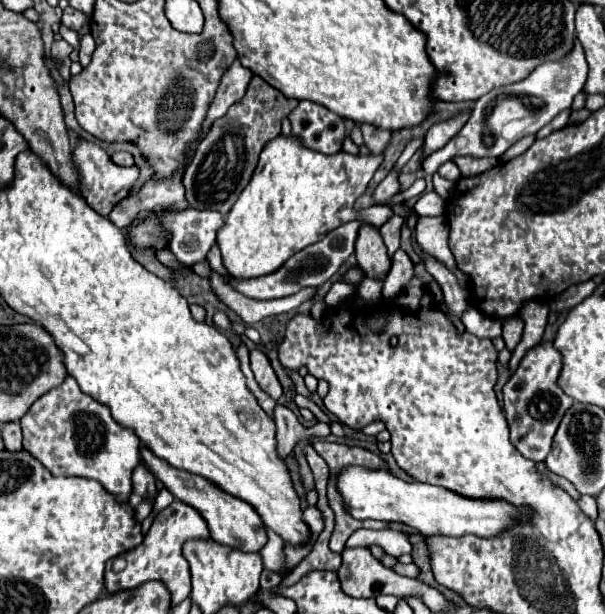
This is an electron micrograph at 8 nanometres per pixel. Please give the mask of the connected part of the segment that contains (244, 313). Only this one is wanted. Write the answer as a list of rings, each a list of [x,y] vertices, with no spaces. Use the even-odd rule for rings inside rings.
[[[219,273],[211,275],[211,287],[219,295],[219,299],[229,309],[233,309],[247,325],[253,325],[269,315],[281,315],[281,313],[295,311],[303,301],[313,299],[317,293],[315,287],[309,287],[309,289],[303,289],[301,293],[291,295],[291,297],[283,297],[283,299],[275,299],[275,301],[253,301],[253,299],[237,293]]]

